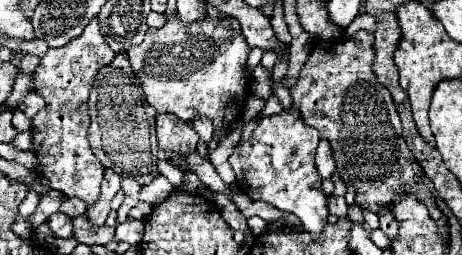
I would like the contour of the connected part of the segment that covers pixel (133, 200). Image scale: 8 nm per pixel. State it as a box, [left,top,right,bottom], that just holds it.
[118,177,142,223]

